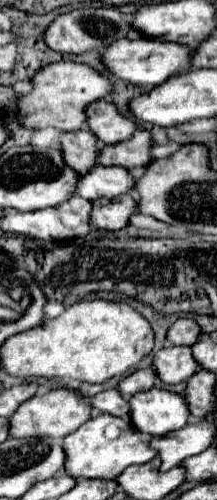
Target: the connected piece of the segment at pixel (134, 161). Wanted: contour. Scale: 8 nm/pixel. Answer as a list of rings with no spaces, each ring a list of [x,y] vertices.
[[[136,130],[132,138],[104,146],[98,152],[98,164],[122,166],[126,170],[140,168],[150,162],[150,132]]]

